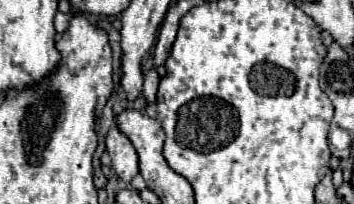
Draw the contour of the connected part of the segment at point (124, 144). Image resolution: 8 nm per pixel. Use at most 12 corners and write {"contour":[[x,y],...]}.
{"contour":[[116,126],[106,136],[106,152],[118,178],[138,174],[138,154]]}

